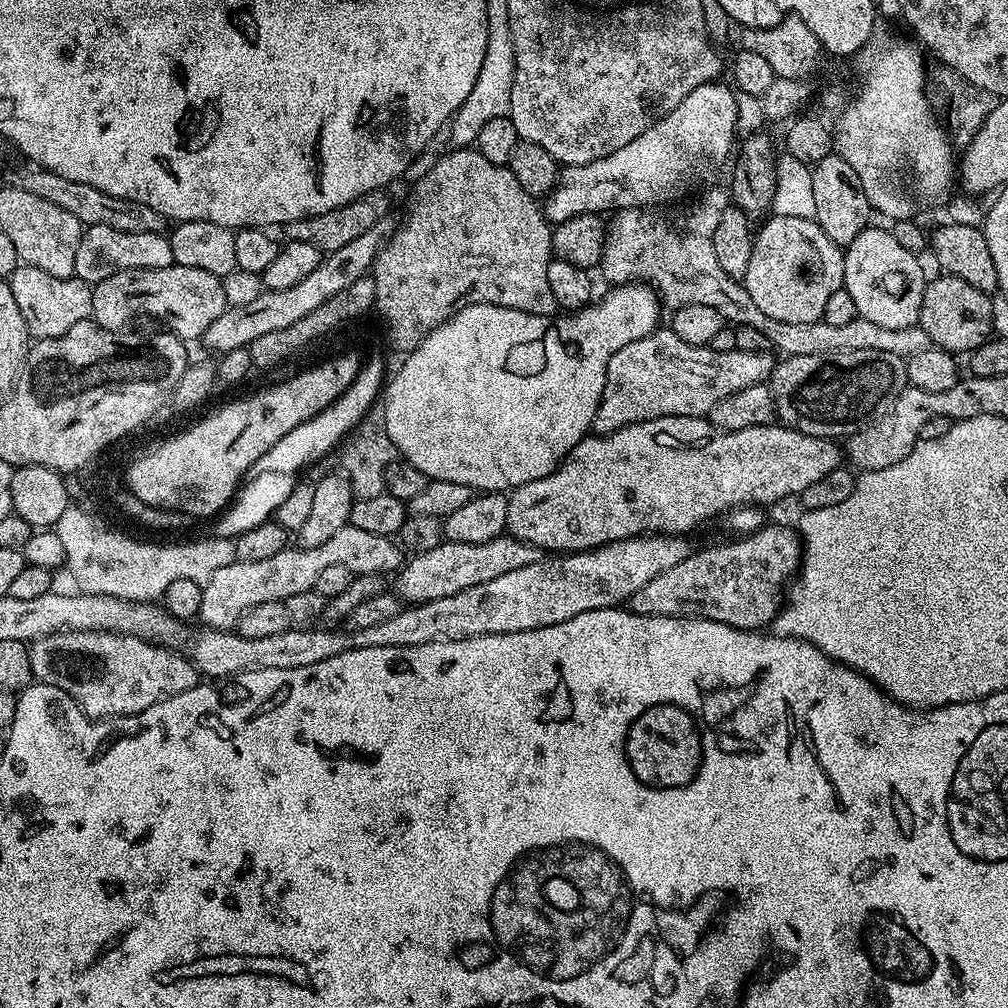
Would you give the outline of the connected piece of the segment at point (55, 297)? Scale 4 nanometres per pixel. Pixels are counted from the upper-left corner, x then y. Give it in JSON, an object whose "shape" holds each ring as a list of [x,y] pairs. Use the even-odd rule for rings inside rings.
{"shape":[[[20,262],[12,275],[7,277],[7,282],[10,294],[14,294],[14,303],[22,314],[22,322],[26,322],[26,330],[33,341],[58,338],[58,334],[66,334],[66,330],[91,317],[93,285],[85,280],[77,280],[75,276],[54,278],[54,274],[38,270],[38,266]]]}

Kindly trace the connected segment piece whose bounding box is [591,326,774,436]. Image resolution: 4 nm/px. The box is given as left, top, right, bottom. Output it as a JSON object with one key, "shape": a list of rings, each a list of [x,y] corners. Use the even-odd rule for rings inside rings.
{"shape":[[[661,327],[646,338],[638,338],[638,342],[630,342],[630,346],[622,346],[622,350],[610,358],[610,366],[606,370],[606,386],[594,414],[591,431],[597,436],[609,436],[620,428],[663,416],[707,417],[710,409],[718,406],[722,398],[730,398],[730,394],[746,390],[746,386],[765,383],[771,377],[774,367],[772,358],[772,352],[747,352],[737,347],[725,353],[712,350],[709,346],[699,348],[690,342],[682,342],[682,338],[678,338],[671,327]]]}

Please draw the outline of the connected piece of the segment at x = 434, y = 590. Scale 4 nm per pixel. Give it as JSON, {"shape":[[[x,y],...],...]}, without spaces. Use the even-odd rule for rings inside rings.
{"shape":[[[507,534],[494,538],[490,542],[477,544],[442,543],[434,546],[434,550],[417,552],[412,561],[405,563],[395,573],[395,595],[409,605],[425,604],[438,598],[446,598],[458,594],[458,590],[470,590],[470,586],[478,586],[490,582],[490,578],[499,578],[510,570],[522,570],[522,566],[530,566],[530,562],[538,562],[542,558],[541,549],[521,540],[515,540]]]}

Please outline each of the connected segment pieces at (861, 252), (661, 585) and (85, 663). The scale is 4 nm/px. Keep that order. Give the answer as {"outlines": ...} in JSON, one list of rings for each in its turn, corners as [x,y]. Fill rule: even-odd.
{"outlines":[[[[869,226],[844,248],[844,289],[854,298],[857,317],[866,322],[875,322],[877,326],[887,326],[889,330],[915,328],[919,325],[919,312],[922,310],[923,292],[926,275],[920,269],[921,257],[917,253],[905,250],[894,234],[887,228]]],[[[769,523],[751,536],[732,538],[729,544],[716,544],[713,548],[693,551],[678,566],[662,570],[658,578],[650,578],[642,590],[634,593],[630,601],[631,611],[637,616],[698,616],[702,620],[722,622],[726,626],[762,630],[775,621],[786,600],[786,589],[797,575],[802,563],[802,541],[795,527],[783,528]]],[[[55,632],[31,641],[28,653],[33,677],[70,694],[76,705],[93,718],[136,716],[167,696],[182,694],[182,690],[190,690],[198,683],[196,668],[187,656],[137,636],[123,636],[121,632]]]]}

